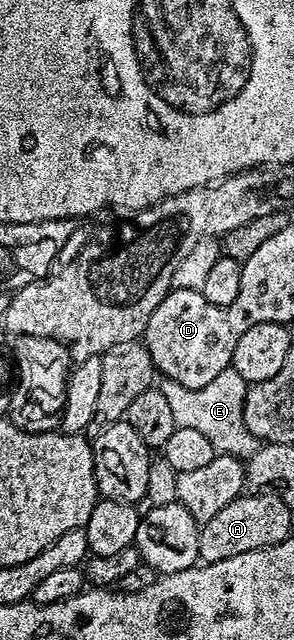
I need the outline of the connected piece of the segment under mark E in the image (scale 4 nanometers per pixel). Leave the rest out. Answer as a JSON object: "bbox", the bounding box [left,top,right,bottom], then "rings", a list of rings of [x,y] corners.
{"bbox":[160,369,260,461],"rings":[[[228,369],[220,373],[220,377],[212,377],[212,381],[208,381],[208,385],[200,389],[188,389],[184,385],[173,383],[171,379],[162,379],[160,390],[168,399],[168,406],[172,409],[176,427],[196,429],[203,437],[208,437],[208,441],[212,441],[215,452],[237,455],[239,459],[245,461],[260,446],[260,441],[252,437],[252,433],[248,433],[248,427],[244,425],[247,386],[240,373]]]}

